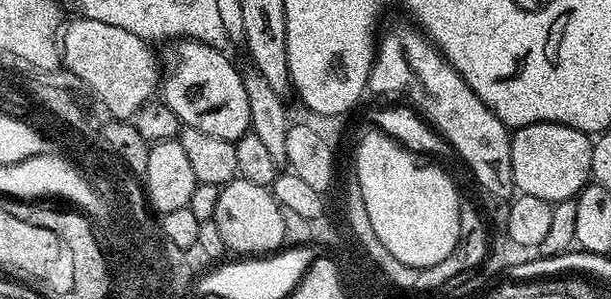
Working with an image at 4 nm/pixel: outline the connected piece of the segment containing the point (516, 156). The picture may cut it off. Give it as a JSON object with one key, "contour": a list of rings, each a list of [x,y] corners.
{"contour":[[[537,122],[517,127],[510,136],[512,180],[518,194],[537,196],[551,204],[575,199],[591,181],[591,135],[555,122]]]}

